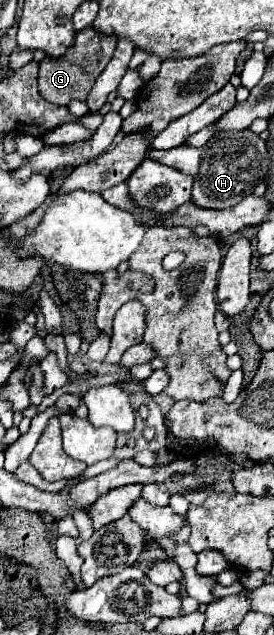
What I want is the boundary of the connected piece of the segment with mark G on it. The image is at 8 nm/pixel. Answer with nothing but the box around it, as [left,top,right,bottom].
[38,25,116,105]

